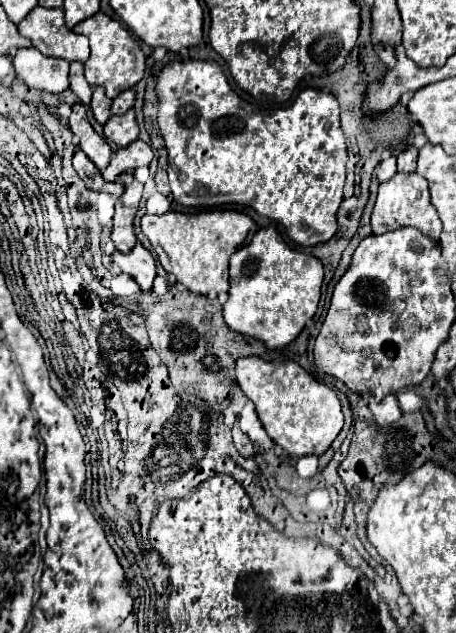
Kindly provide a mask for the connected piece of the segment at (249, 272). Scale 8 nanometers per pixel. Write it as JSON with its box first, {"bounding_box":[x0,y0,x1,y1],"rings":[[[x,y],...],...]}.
{"bounding_box":[223,227,323,349],"rings":[[[275,227],[259,229],[251,243],[229,259],[229,299],[223,305],[225,323],[243,335],[263,341],[269,349],[291,343],[315,315],[321,299],[323,265],[317,257],[291,249]]]}

